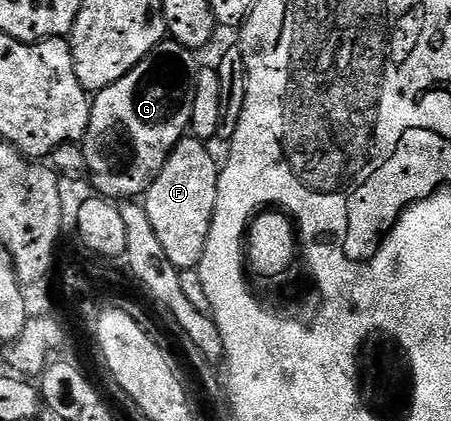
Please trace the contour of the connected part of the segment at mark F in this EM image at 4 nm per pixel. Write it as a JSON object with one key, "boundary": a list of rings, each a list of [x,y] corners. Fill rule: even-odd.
{"boundary":[[[180,139],[167,157],[159,177],[143,196],[147,217],[163,245],[163,253],[171,257],[178,269],[196,268],[201,262],[219,193],[219,163],[213,160],[206,144],[200,139]]]}

